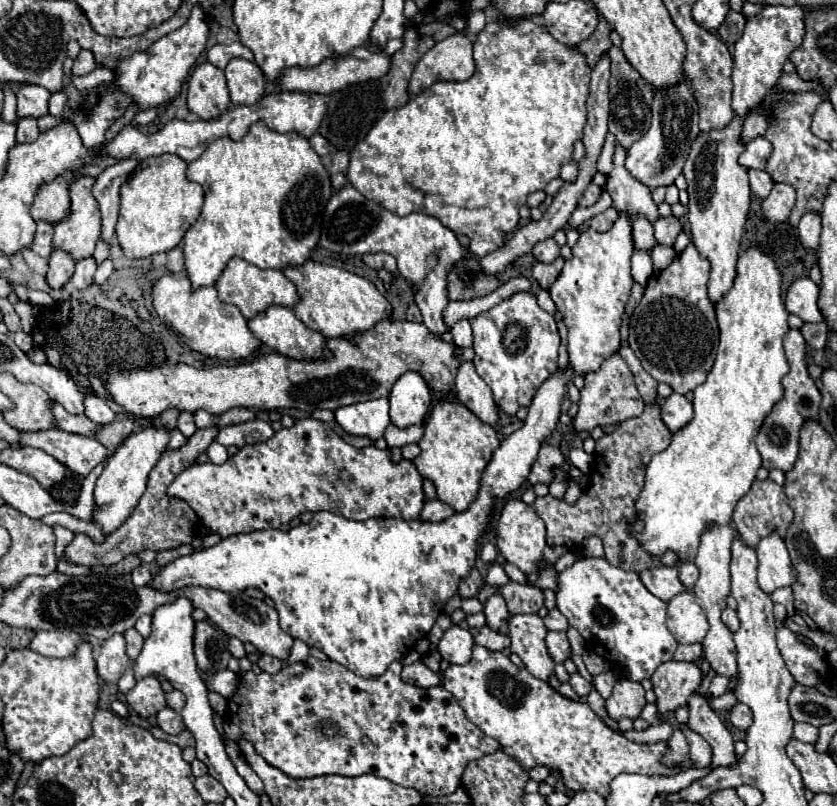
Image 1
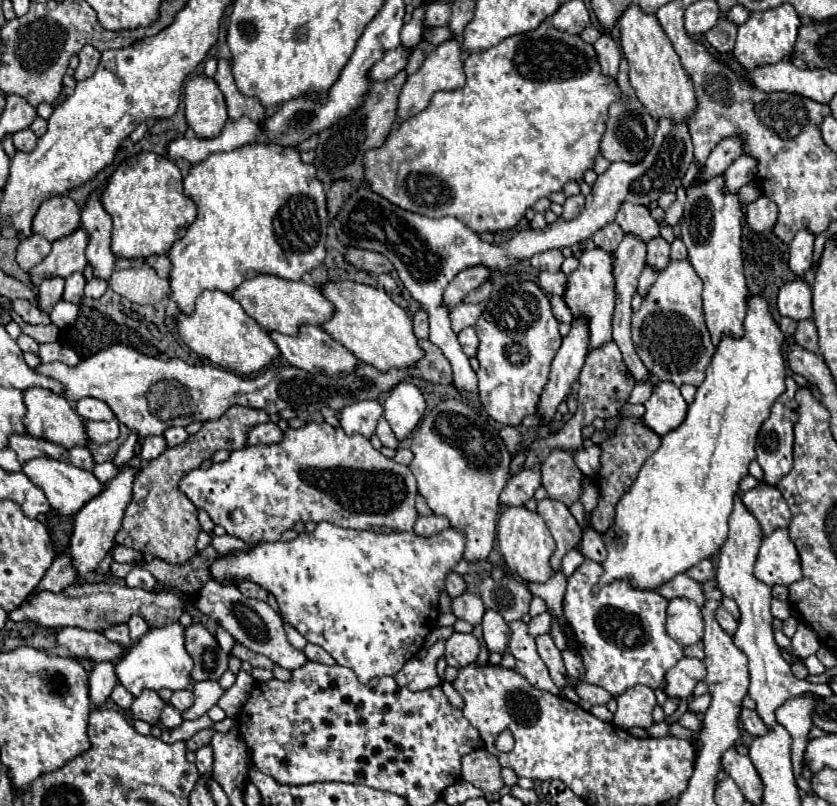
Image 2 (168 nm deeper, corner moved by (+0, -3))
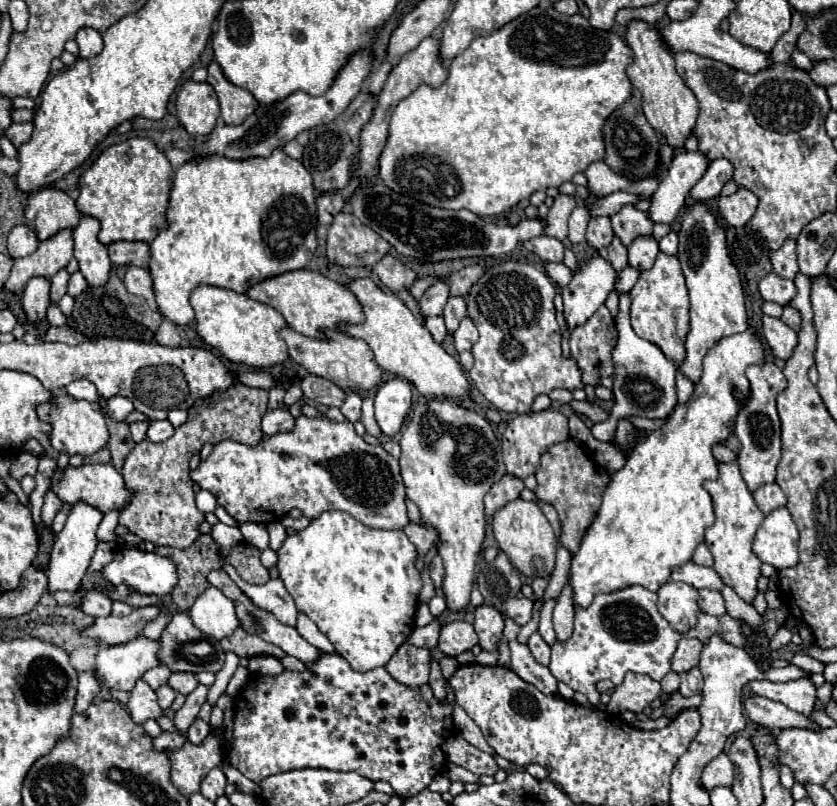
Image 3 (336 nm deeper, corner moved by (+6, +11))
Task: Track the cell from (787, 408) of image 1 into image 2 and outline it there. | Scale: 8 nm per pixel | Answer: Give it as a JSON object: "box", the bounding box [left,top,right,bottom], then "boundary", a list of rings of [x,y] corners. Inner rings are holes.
{"box":[755,376,799,486],"boundary":[[[787,376],[785,384],[787,384],[787,390],[785,390],[785,394],[781,394],[775,400],[775,404],[771,408],[771,416],[763,422],[763,426],[757,434],[757,446],[755,446],[757,462],[765,472],[765,482],[771,486],[775,486],[785,474],[789,474],[791,466],[793,466],[793,426],[797,422],[797,400],[793,400],[793,398],[795,398],[795,392],[799,390],[799,386],[795,384],[795,380],[791,376]]]}

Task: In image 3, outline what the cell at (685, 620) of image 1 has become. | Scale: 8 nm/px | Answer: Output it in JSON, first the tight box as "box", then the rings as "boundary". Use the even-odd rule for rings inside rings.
{"box":[657,580,701,634],"boundary":[[[669,580],[659,588],[657,596],[657,608],[673,630],[685,634],[697,624],[697,614],[701,612],[701,608],[697,604],[697,590],[693,586]]]}

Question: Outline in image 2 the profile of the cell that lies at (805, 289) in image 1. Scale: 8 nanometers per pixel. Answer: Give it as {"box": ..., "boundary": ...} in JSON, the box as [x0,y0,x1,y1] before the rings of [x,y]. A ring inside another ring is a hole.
{"box":[777,280,811,320],"boundary":[[[793,280],[781,286],[777,294],[777,310],[793,320],[811,320],[811,288],[803,280]]]}

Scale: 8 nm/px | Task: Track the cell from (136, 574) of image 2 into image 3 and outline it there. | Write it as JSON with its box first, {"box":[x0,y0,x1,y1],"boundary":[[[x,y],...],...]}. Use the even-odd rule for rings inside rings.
{"box":[101,548,177,598],"boundary":[[[117,548],[113,554],[113,560],[101,568],[101,576],[111,586],[125,586],[131,594],[153,594],[157,598],[163,598],[173,592],[177,586],[177,566],[171,558],[159,556],[157,552],[145,552],[139,548]]]}

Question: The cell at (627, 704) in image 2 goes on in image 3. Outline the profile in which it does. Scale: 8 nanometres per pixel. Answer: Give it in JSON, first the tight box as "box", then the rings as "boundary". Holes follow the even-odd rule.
{"box":[607,672,663,714],"boundary":[[[629,672],[625,676],[625,682],[617,686],[617,690],[611,694],[611,702],[607,710],[611,714],[619,714],[625,710],[643,712],[655,698],[661,698],[661,696],[663,696],[663,690],[657,680],[653,680],[647,674]]]}

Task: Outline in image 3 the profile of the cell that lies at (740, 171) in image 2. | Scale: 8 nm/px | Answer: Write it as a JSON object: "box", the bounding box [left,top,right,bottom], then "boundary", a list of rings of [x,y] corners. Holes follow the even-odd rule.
{"box":[689,160,733,202],"boundary":[[[713,160],[709,162],[709,168],[703,174],[703,178],[691,188],[689,196],[695,202],[707,202],[711,198],[717,198],[723,184],[729,182],[731,178],[733,178],[733,164],[729,164],[729,160]]]}

